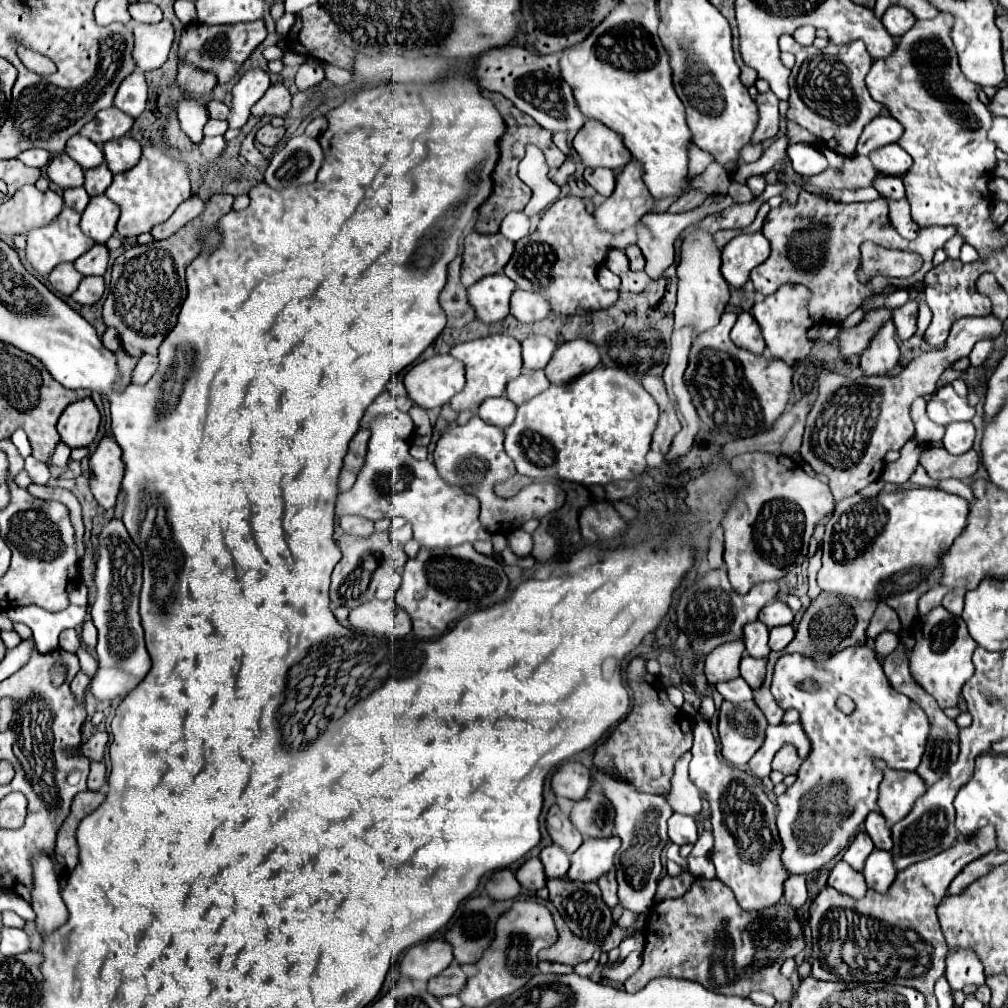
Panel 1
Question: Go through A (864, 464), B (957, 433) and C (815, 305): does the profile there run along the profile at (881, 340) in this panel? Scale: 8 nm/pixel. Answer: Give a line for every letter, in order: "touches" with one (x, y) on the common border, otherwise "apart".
A: touches (877, 375)
B: apart
C: apart

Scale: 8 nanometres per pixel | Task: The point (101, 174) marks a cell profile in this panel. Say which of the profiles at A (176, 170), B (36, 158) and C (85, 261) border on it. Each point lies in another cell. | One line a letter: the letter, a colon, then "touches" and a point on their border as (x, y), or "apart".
A: touches (109, 185)
B: apart
C: apart

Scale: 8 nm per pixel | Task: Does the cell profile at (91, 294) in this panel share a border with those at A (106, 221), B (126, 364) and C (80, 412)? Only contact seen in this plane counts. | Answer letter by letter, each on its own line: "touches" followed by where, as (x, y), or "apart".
A: apart
B: apart
C: apart

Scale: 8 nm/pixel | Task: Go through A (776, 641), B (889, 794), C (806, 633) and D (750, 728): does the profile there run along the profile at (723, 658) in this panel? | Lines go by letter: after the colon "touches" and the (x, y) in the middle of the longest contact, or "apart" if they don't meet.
A: apart
B: apart
C: apart
D: apart

